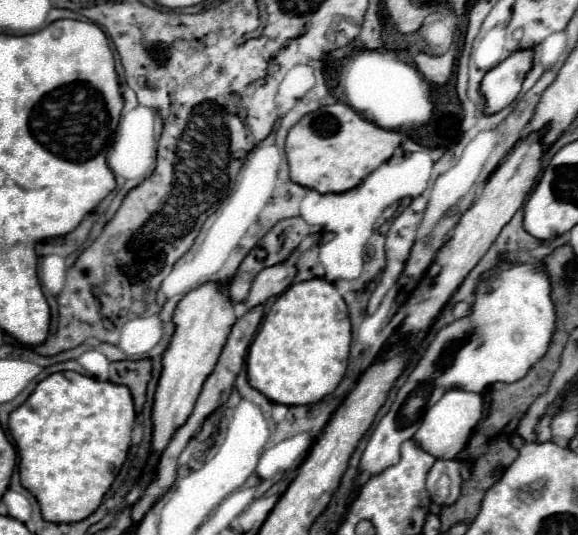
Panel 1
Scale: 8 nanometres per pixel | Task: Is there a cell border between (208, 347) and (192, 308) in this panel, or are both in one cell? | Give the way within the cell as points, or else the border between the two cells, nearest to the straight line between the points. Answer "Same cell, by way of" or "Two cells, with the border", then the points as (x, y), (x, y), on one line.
Same cell, by way of (201, 332)

